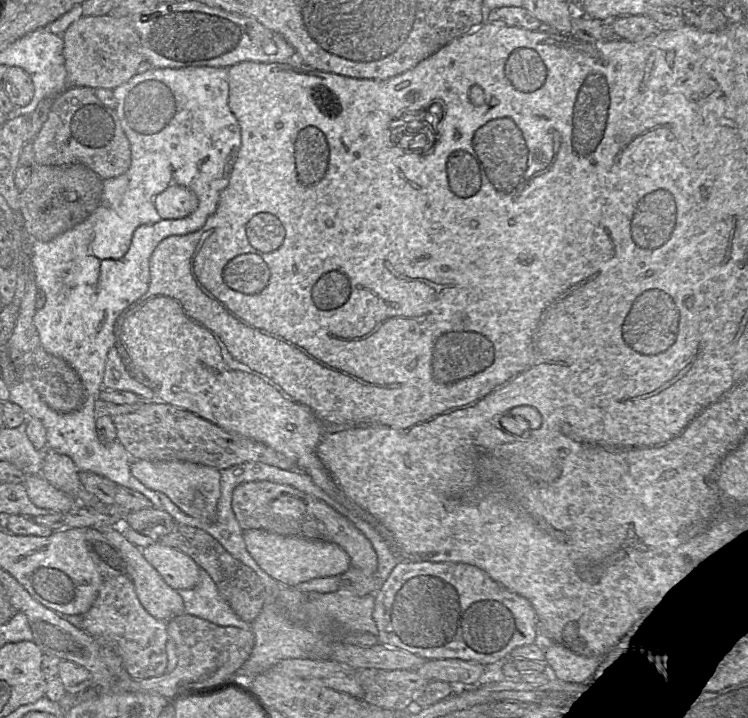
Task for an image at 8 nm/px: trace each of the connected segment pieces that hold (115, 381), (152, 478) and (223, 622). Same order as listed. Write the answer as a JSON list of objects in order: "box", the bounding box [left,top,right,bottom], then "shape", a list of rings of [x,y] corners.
[{"box":[103,346,156,400],"shape":[[[113,346],[107,355],[103,376],[103,389],[129,391],[145,400],[156,400],[153,391],[136,380],[128,372],[117,348]]]},{"box":[131,460,221,522],"shape":[[[133,460],[131,473],[145,487],[166,495],[180,510],[202,522],[215,521],[221,496],[220,471],[191,462]]]},{"box":[178,567,251,630],"shape":[[[200,567],[199,582],[192,589],[178,590],[184,601],[184,613],[207,620],[223,627],[237,627],[251,630],[251,623],[245,622],[232,610],[221,596],[215,582]]]}]

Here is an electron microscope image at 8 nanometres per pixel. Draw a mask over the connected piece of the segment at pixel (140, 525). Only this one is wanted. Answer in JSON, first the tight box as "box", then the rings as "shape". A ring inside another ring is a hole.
{"box":[125,508,180,541],"shape":[[[154,508],[129,512],[125,520],[132,529],[154,541],[169,534],[176,525],[180,525],[166,511]]]}

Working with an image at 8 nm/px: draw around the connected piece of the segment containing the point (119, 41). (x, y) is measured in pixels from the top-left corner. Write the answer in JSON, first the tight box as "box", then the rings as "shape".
{"box":[62,14,152,89],"shape":[[[110,14],[103,16],[82,16],[62,34],[63,54],[65,58],[66,82],[70,87],[90,87],[114,89],[140,71],[152,68],[142,54],[142,43],[139,34],[128,16],[114,17]]]}

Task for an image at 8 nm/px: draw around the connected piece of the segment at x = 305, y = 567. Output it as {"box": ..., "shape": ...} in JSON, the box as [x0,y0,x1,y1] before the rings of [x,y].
{"box":[243,530,350,587],"shape":[[[265,530],[243,532],[247,550],[259,567],[279,583],[295,587],[316,578],[341,576],[350,567],[348,554],[337,544],[294,536],[282,536]]]}

